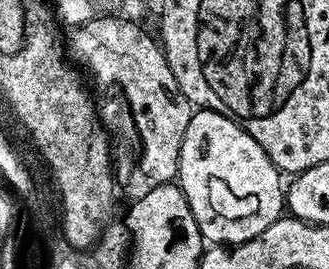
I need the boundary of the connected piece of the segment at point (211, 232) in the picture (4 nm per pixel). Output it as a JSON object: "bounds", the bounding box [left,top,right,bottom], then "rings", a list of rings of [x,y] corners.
{"bounds":[178,111,286,245],"rings":[[[193,111],[190,126],[186,126],[186,138],[182,138],[178,183],[190,202],[190,210],[194,210],[198,230],[209,245],[244,244],[250,238],[262,234],[266,226],[281,219],[286,208],[286,192],[282,184],[280,188],[280,179],[281,173],[270,162],[262,146],[258,146],[258,142],[254,142],[254,138],[250,138],[243,128],[217,112]]]}

